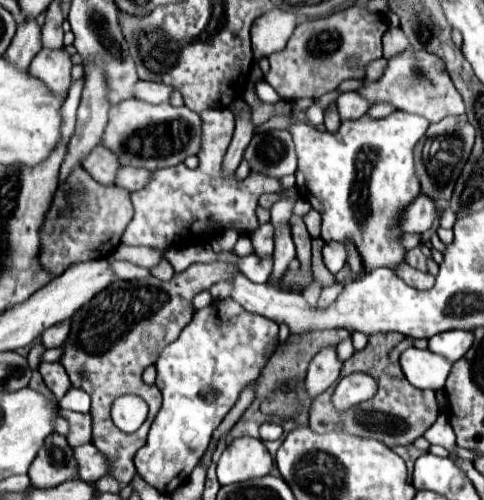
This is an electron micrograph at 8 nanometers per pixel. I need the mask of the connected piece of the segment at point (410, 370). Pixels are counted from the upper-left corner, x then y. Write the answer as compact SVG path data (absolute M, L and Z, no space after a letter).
M410 347L400 355L400 365L406 379L418 389L442 389L454 363L444 355L434 355L430 349Z

